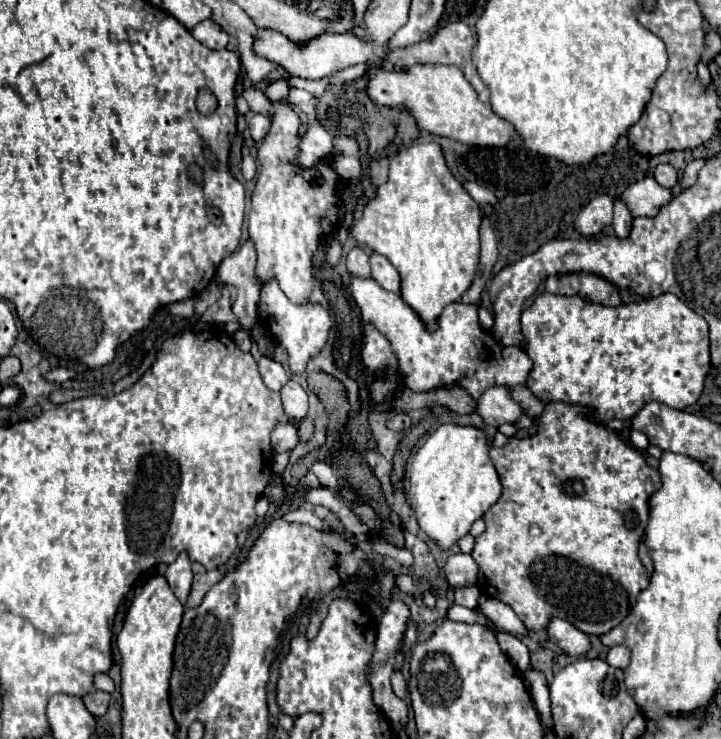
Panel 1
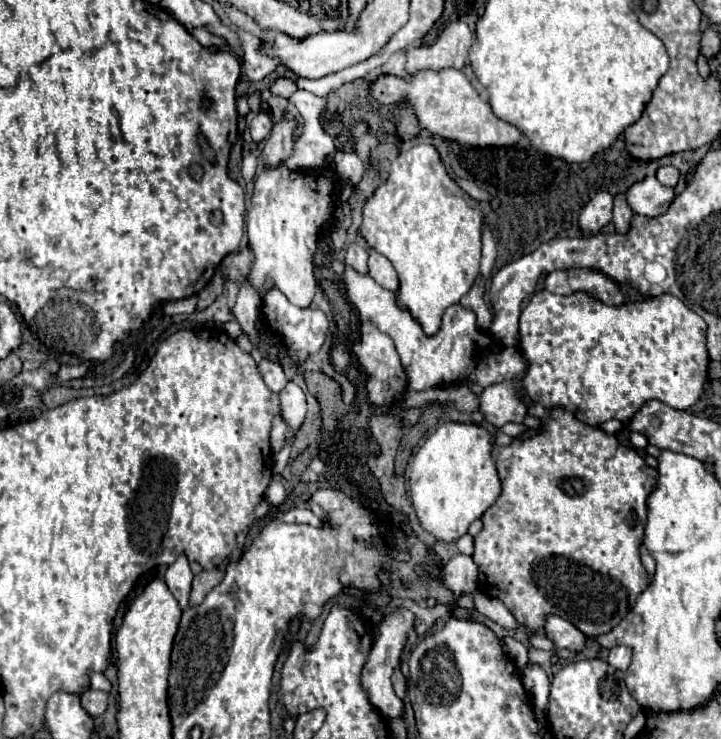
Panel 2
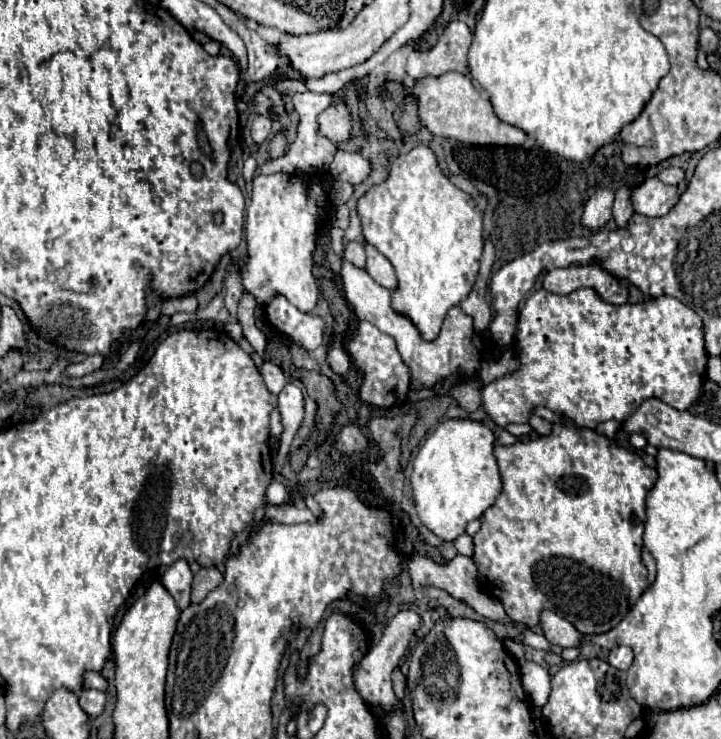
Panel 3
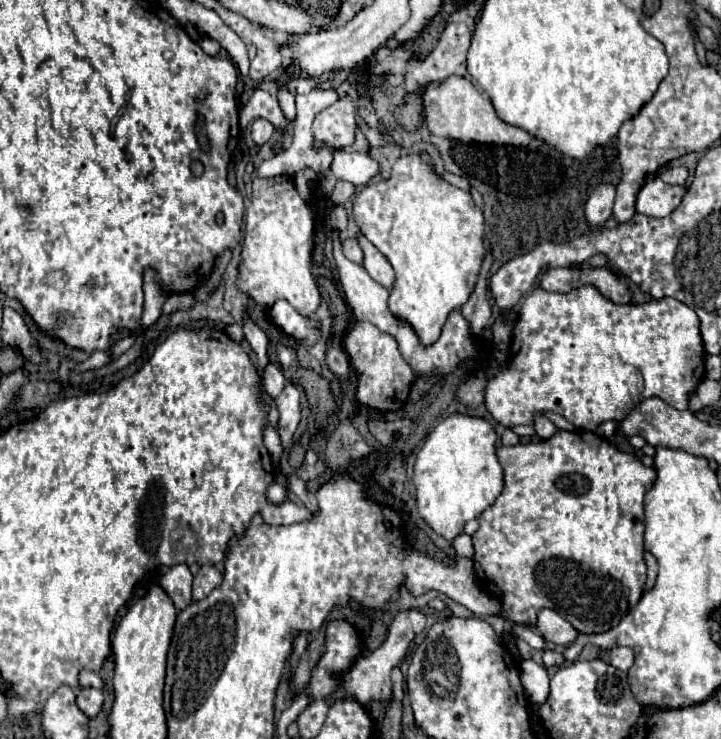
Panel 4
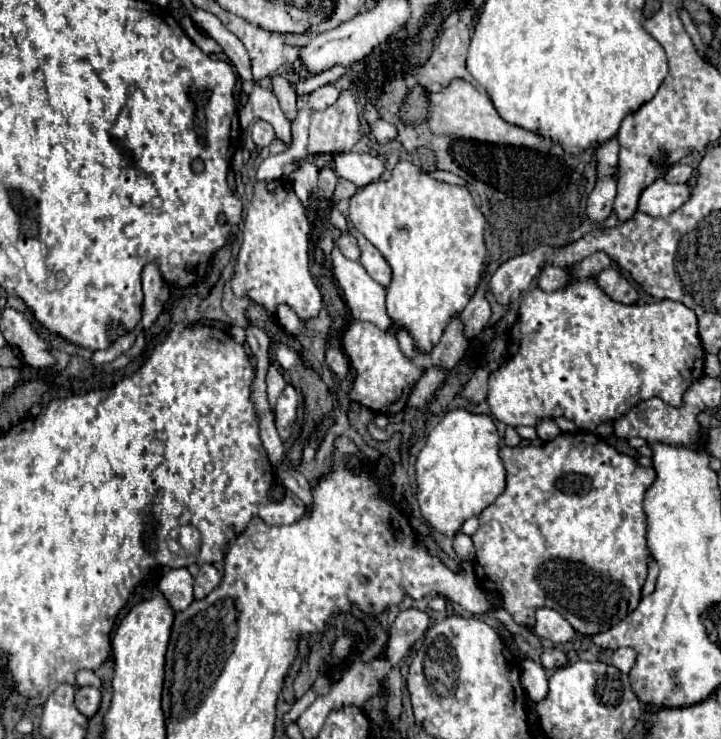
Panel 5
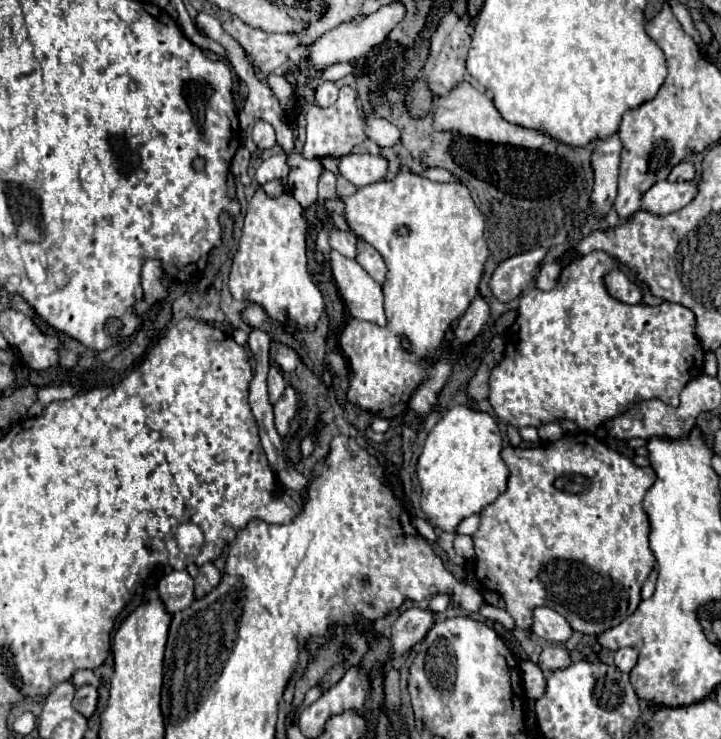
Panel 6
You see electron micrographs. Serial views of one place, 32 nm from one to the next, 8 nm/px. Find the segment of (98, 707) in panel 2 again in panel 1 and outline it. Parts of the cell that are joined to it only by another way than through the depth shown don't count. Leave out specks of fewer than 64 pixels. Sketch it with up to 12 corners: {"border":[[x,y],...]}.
{"border":[[94,692],[82,698],[94,716],[104,716],[110,704],[108,692]]}

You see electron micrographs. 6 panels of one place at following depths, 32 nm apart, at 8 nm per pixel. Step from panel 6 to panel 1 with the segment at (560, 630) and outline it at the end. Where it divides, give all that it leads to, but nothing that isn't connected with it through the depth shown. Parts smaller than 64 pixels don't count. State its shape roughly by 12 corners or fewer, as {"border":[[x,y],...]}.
{"border":[[552,618],[548,638],[568,656],[590,650],[590,638],[566,620]]}

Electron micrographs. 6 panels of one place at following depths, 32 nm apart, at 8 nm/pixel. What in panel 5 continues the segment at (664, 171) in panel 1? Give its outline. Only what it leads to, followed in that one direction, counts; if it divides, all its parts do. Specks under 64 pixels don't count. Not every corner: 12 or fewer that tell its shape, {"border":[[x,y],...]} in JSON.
{"border":[[686,164],[672,166],[664,180],[684,184],[692,176],[692,168]]}

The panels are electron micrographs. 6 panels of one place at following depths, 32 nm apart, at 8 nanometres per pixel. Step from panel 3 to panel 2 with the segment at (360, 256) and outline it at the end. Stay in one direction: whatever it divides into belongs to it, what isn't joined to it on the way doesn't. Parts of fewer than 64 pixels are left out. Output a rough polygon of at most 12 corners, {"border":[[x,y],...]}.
{"border":[[360,244],[346,250],[346,264],[368,274],[368,254]]}

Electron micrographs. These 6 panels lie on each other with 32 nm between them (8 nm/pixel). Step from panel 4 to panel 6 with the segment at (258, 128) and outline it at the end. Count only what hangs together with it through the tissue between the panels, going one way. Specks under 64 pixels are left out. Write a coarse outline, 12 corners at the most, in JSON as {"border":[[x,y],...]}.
{"border":[[264,120],[254,124],[252,138],[260,150],[276,142],[274,128]]}

